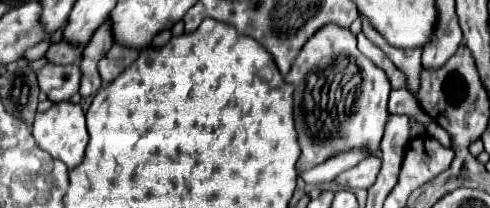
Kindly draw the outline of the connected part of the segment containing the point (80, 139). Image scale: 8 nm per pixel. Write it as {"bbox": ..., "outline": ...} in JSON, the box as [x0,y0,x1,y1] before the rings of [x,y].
{"bbox":[32,102,88,170],"outline":[[[58,102],[54,104],[48,112],[36,114],[34,126],[32,126],[32,136],[36,144],[52,154],[56,160],[62,160],[70,170],[82,164],[84,152],[88,146],[88,130],[86,130],[86,120],[80,104],[70,104],[70,102]]]}

